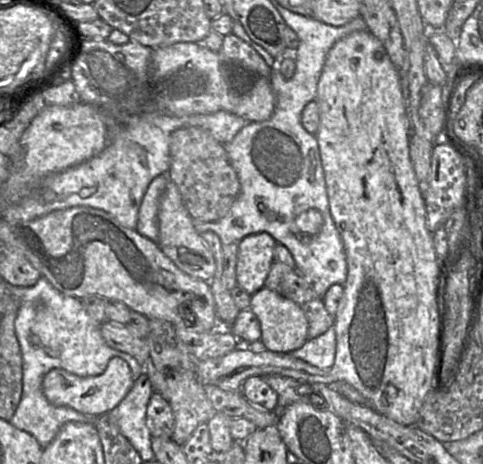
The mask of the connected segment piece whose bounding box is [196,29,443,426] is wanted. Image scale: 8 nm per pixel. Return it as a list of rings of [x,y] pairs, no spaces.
[[[367,29],[351,32],[338,40],[329,50],[319,78],[316,97],[314,101],[319,107],[319,128],[315,137],[317,139],[322,168],[324,171],[326,190],[331,216],[341,236],[348,274],[343,285],[344,295],[334,317],[336,333],[336,356],[331,369],[323,370],[301,359],[293,357],[290,353],[276,353],[263,348],[260,340],[253,345],[241,345],[237,349],[215,358],[209,358],[197,363],[196,375],[202,385],[216,385],[226,391],[239,391],[242,383],[250,376],[284,376],[295,380],[334,384],[345,382],[354,387],[378,413],[405,426],[415,426],[419,411],[427,395],[434,389],[436,379],[436,365],[439,356],[439,297],[442,287],[442,267],[439,262],[432,233],[426,226],[426,206],[421,193],[420,184],[416,178],[413,164],[410,159],[407,136],[407,119],[405,114],[401,81],[399,71],[391,62],[383,44]]]

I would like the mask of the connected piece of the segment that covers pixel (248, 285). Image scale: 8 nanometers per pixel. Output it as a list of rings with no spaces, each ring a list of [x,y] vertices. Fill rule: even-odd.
[[[267,233],[249,235],[238,243],[236,281],[248,294],[265,286],[277,244]]]

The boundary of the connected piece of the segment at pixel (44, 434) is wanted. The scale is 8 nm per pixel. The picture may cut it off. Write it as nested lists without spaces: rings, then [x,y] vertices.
[[[41,276],[32,287],[12,286],[9,283],[5,283],[5,287],[7,294],[17,298],[20,303],[15,320],[15,333],[23,360],[22,397],[9,422],[16,428],[31,434],[45,448],[54,440],[64,424],[68,422],[96,424],[98,418],[92,415],[84,415],[70,407],[51,404],[43,393],[44,376],[54,368],[66,370],[80,377],[98,376],[106,370],[111,358],[124,352],[115,350],[106,343],[101,333],[101,323],[88,313],[80,299],[61,293],[45,277]]]

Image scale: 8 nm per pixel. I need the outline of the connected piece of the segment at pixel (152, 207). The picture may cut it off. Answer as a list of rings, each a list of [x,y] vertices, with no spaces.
[[[167,173],[153,179],[144,194],[138,212],[136,231],[155,243],[157,243],[159,235],[158,210],[160,198],[169,181]]]

